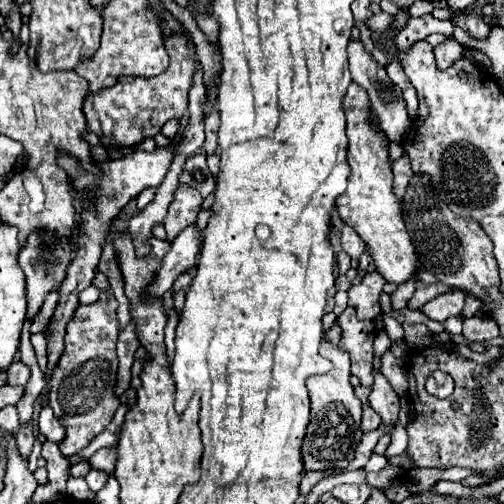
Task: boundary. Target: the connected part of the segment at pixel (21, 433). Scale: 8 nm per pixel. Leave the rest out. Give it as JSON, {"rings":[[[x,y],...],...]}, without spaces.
{"rings":[[[29,420],[27,424],[23,424],[23,426],[17,430],[15,438],[17,438],[17,446],[19,446],[19,452],[23,454],[23,458],[29,458],[29,452],[31,452],[33,442],[35,442],[35,436],[33,436],[33,422]]]}

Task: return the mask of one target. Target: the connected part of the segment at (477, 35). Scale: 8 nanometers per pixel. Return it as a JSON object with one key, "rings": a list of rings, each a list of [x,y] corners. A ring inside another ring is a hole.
{"rings":[[[467,14],[465,24],[467,24],[467,32],[469,32],[475,40],[487,40],[491,28],[489,28],[489,24],[483,22],[481,16],[477,16],[477,14]]]}

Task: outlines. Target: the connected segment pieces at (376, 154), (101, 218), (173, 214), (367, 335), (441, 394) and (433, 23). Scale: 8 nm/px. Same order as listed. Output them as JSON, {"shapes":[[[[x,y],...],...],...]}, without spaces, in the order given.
{"shapes":[[[[359,84],[347,88],[345,100],[347,114],[347,136],[349,136],[349,166],[351,176],[347,180],[347,190],[337,198],[337,212],[345,224],[349,224],[367,244],[369,254],[375,260],[377,270],[385,276],[387,282],[401,284],[415,276],[417,256],[411,244],[411,238],[401,220],[401,204],[393,196],[393,174],[387,162],[387,144],[389,140],[377,134],[369,124],[369,100],[367,92]]],[[[159,148],[155,150],[153,154],[147,154],[147,152],[139,152],[135,150],[131,156],[125,156],[125,158],[119,158],[119,160],[109,160],[109,162],[103,162],[99,164],[99,168],[103,170],[103,176],[95,178],[95,176],[87,176],[87,172],[83,172],[79,168],[79,164],[63,154],[57,158],[59,160],[59,166],[67,170],[67,174],[71,176],[73,180],[73,186],[81,192],[87,184],[95,182],[99,184],[99,192],[97,192],[97,202],[93,206],[93,210],[87,210],[87,214],[83,214],[83,234],[79,236],[79,248],[77,248],[77,256],[75,260],[69,264],[67,268],[67,278],[63,280],[63,284],[59,286],[59,302],[57,302],[57,308],[53,312],[53,318],[49,320],[49,326],[47,326],[47,332],[45,332],[45,340],[47,340],[47,372],[45,372],[45,388],[43,392],[39,394],[39,400],[41,400],[41,408],[45,408],[49,404],[49,392],[51,392],[51,372],[55,368],[55,364],[59,362],[59,356],[63,354],[63,336],[65,336],[65,328],[75,312],[75,308],[79,306],[77,302],[77,296],[81,290],[85,290],[87,286],[91,286],[91,280],[95,276],[95,266],[99,262],[99,256],[101,256],[101,246],[103,246],[103,240],[105,240],[105,234],[107,234],[107,228],[109,228],[109,222],[111,218],[115,218],[119,214],[119,210],[133,198],[137,196],[143,188],[149,188],[149,186],[159,186],[171,166],[171,160],[173,160],[173,148]]],[[[179,184],[179,188],[175,190],[175,196],[173,196],[173,202],[169,204],[165,222],[163,222],[169,242],[173,242],[183,228],[195,224],[195,218],[201,210],[201,202],[203,202],[203,198],[199,196],[199,192],[195,188]]],[[[347,306],[339,316],[337,324],[341,328],[339,348],[351,356],[351,374],[361,380],[363,386],[373,384],[373,340],[377,336],[377,326],[373,320],[359,320],[355,308]]],[[[433,372],[429,378],[427,378],[427,384],[425,384],[427,392],[435,398],[447,398],[451,392],[453,392],[453,378],[447,376],[445,372]]],[[[425,14],[421,18],[411,18],[395,36],[395,44],[399,50],[409,48],[417,40],[425,40],[429,34],[441,32],[445,36],[453,36],[453,24],[449,20],[437,20],[431,14]]]]}

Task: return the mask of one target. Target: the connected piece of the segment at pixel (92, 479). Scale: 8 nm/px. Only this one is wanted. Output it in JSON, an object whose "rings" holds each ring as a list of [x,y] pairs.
{"rings":[[[91,470],[91,472],[85,476],[85,482],[89,484],[89,490],[91,490],[91,492],[99,492],[99,490],[105,486],[105,482],[107,482],[107,474],[101,472],[101,470]]]}

